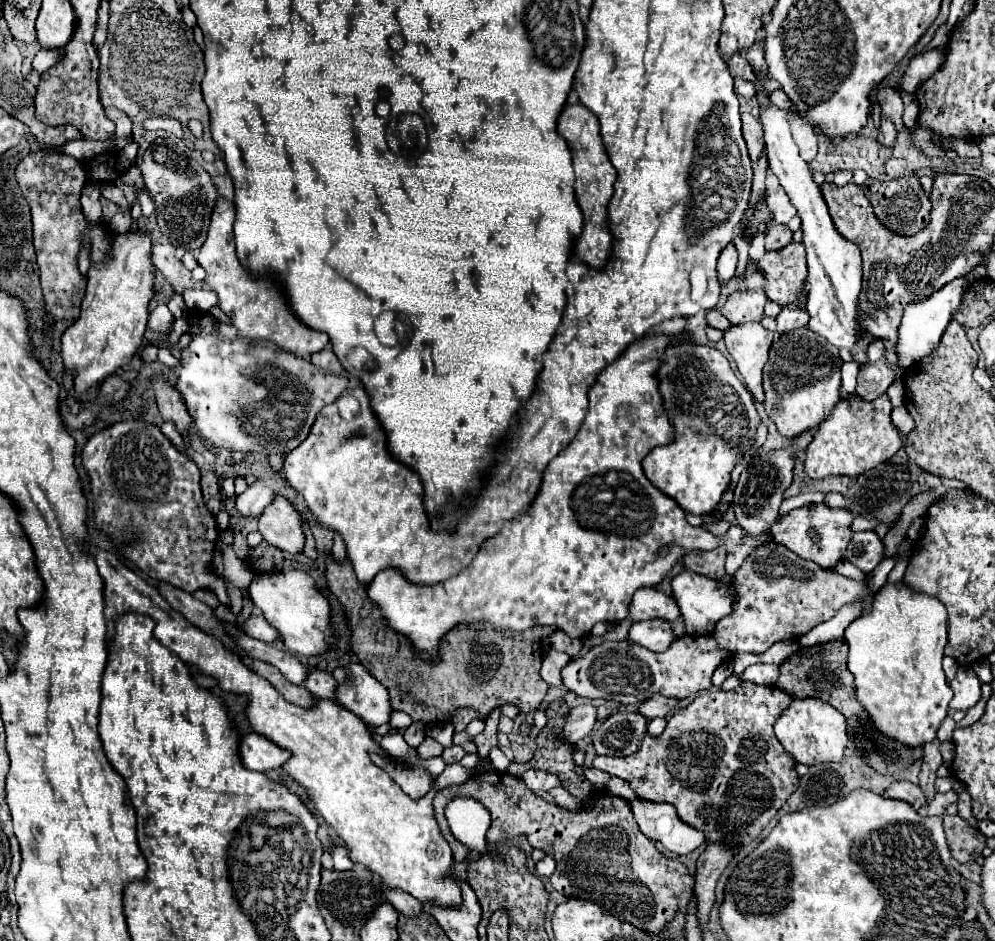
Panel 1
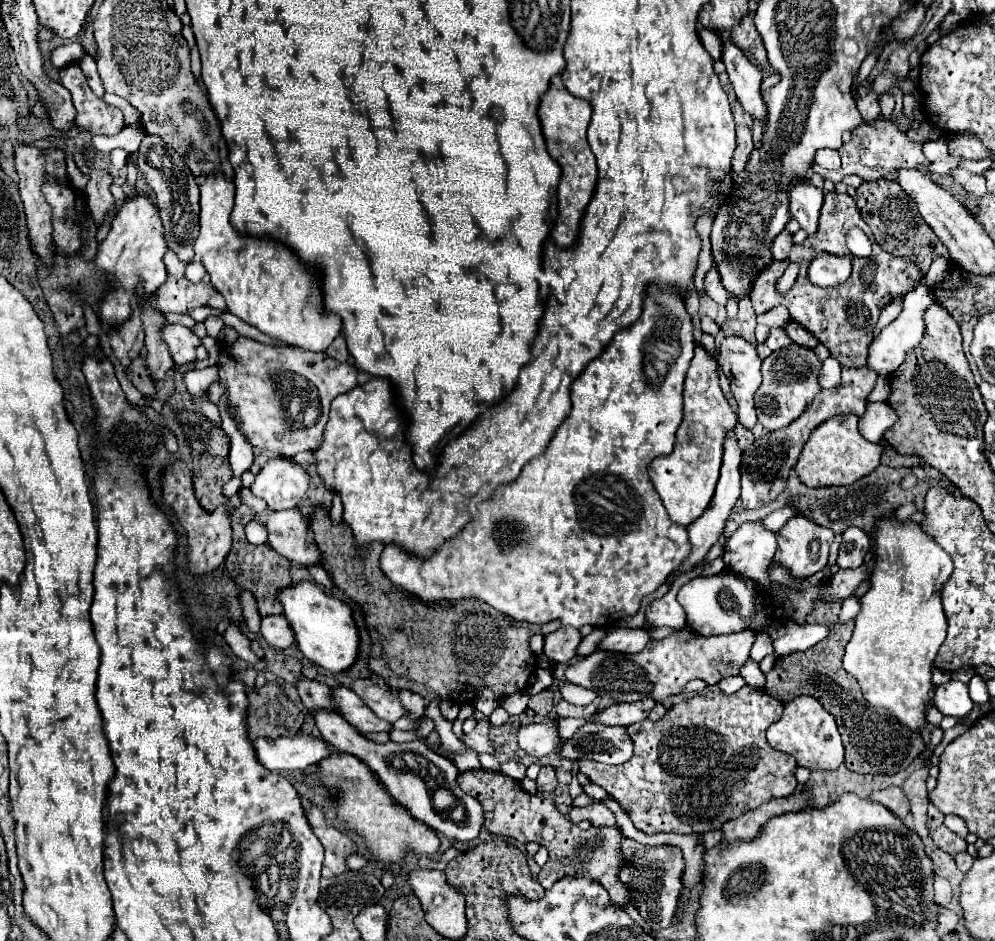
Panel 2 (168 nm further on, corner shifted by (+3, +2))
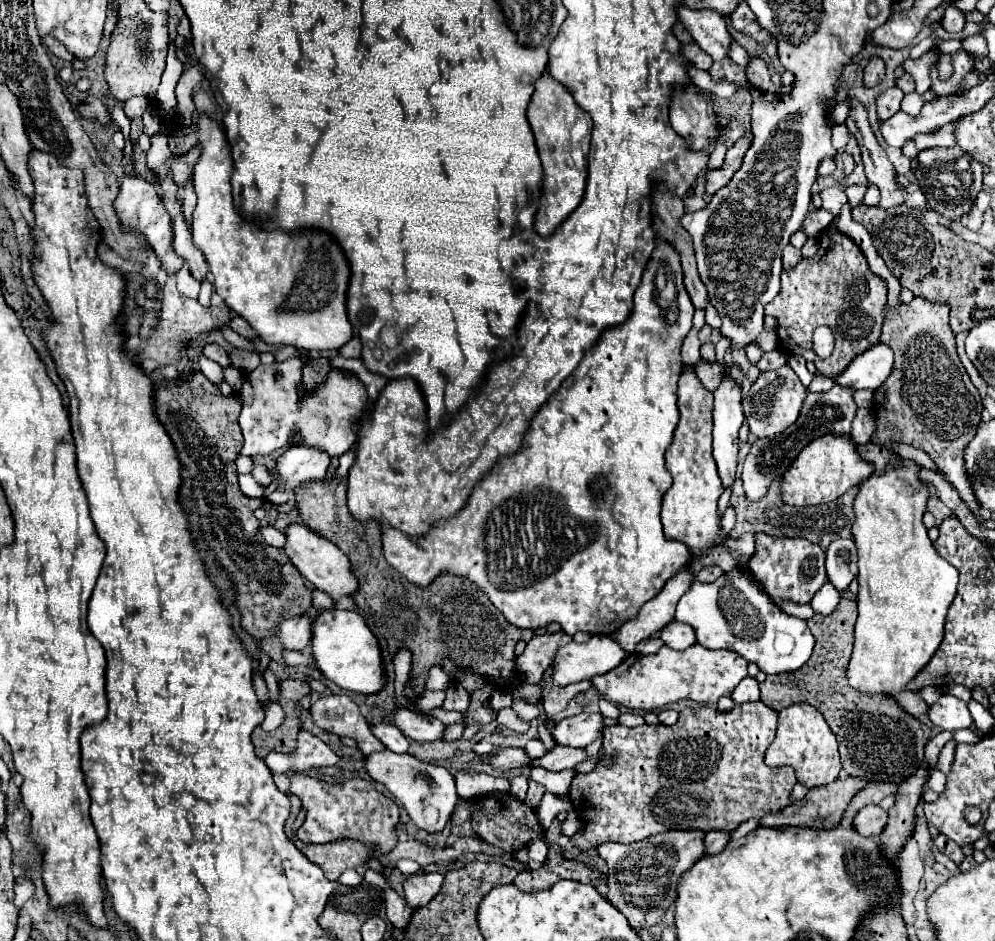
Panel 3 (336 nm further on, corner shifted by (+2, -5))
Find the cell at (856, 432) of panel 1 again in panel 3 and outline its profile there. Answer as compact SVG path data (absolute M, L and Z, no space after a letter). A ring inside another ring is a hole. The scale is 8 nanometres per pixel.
M823 435L811 441L795 459L795 463L787 469L787 475L781 479L783 501L789 505L821 505L835 501L847 489L867 481L873 473L873 463L865 461L851 435Z

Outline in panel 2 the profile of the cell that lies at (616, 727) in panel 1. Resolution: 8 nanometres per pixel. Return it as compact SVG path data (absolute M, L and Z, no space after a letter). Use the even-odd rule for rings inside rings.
M586 722L560 748L560 758L596 760L602 764L622 764L632 756L632 740L622 726L602 726Z

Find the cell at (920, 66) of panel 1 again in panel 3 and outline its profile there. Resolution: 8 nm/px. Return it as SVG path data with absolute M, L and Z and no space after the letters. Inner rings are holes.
M848 100L835 105L834 109L829 113L829 119L834 125L839 125L845 122L851 111L851 106Z

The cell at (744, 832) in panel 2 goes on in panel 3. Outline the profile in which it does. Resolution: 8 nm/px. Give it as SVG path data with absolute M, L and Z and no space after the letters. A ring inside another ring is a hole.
M847 777L845 781L833 781L829 785L823 787L813 787L805 799L795 801L793 805L787 805L785 809L777 811L777 813L769 813L765 817L761 817L761 825L763 827L815 827L815 829L827 829L827 827L835 827L841 819L843 819L843 811L847 807L847 803L851 801L851 797L865 787L865 779L853 779Z

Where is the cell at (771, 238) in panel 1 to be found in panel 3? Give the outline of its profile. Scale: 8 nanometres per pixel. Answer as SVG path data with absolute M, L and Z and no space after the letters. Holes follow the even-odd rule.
M791 243L783 251L783 269L791 269L801 259L801 251L795 249Z

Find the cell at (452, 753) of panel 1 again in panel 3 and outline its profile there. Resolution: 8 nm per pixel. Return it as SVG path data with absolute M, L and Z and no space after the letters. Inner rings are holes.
M427 691L425 695L419 697L419 709L421 711L431 711L431 709L437 709L443 705L443 699L445 699L445 691Z

